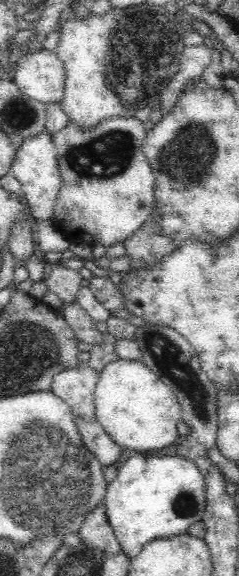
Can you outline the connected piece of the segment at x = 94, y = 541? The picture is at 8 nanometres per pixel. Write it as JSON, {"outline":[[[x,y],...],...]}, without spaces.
{"outline":[[[104,503],[97,505],[86,514],[78,534],[82,544],[100,549],[105,557],[113,556],[114,553],[119,552],[120,544],[109,527]]]}

